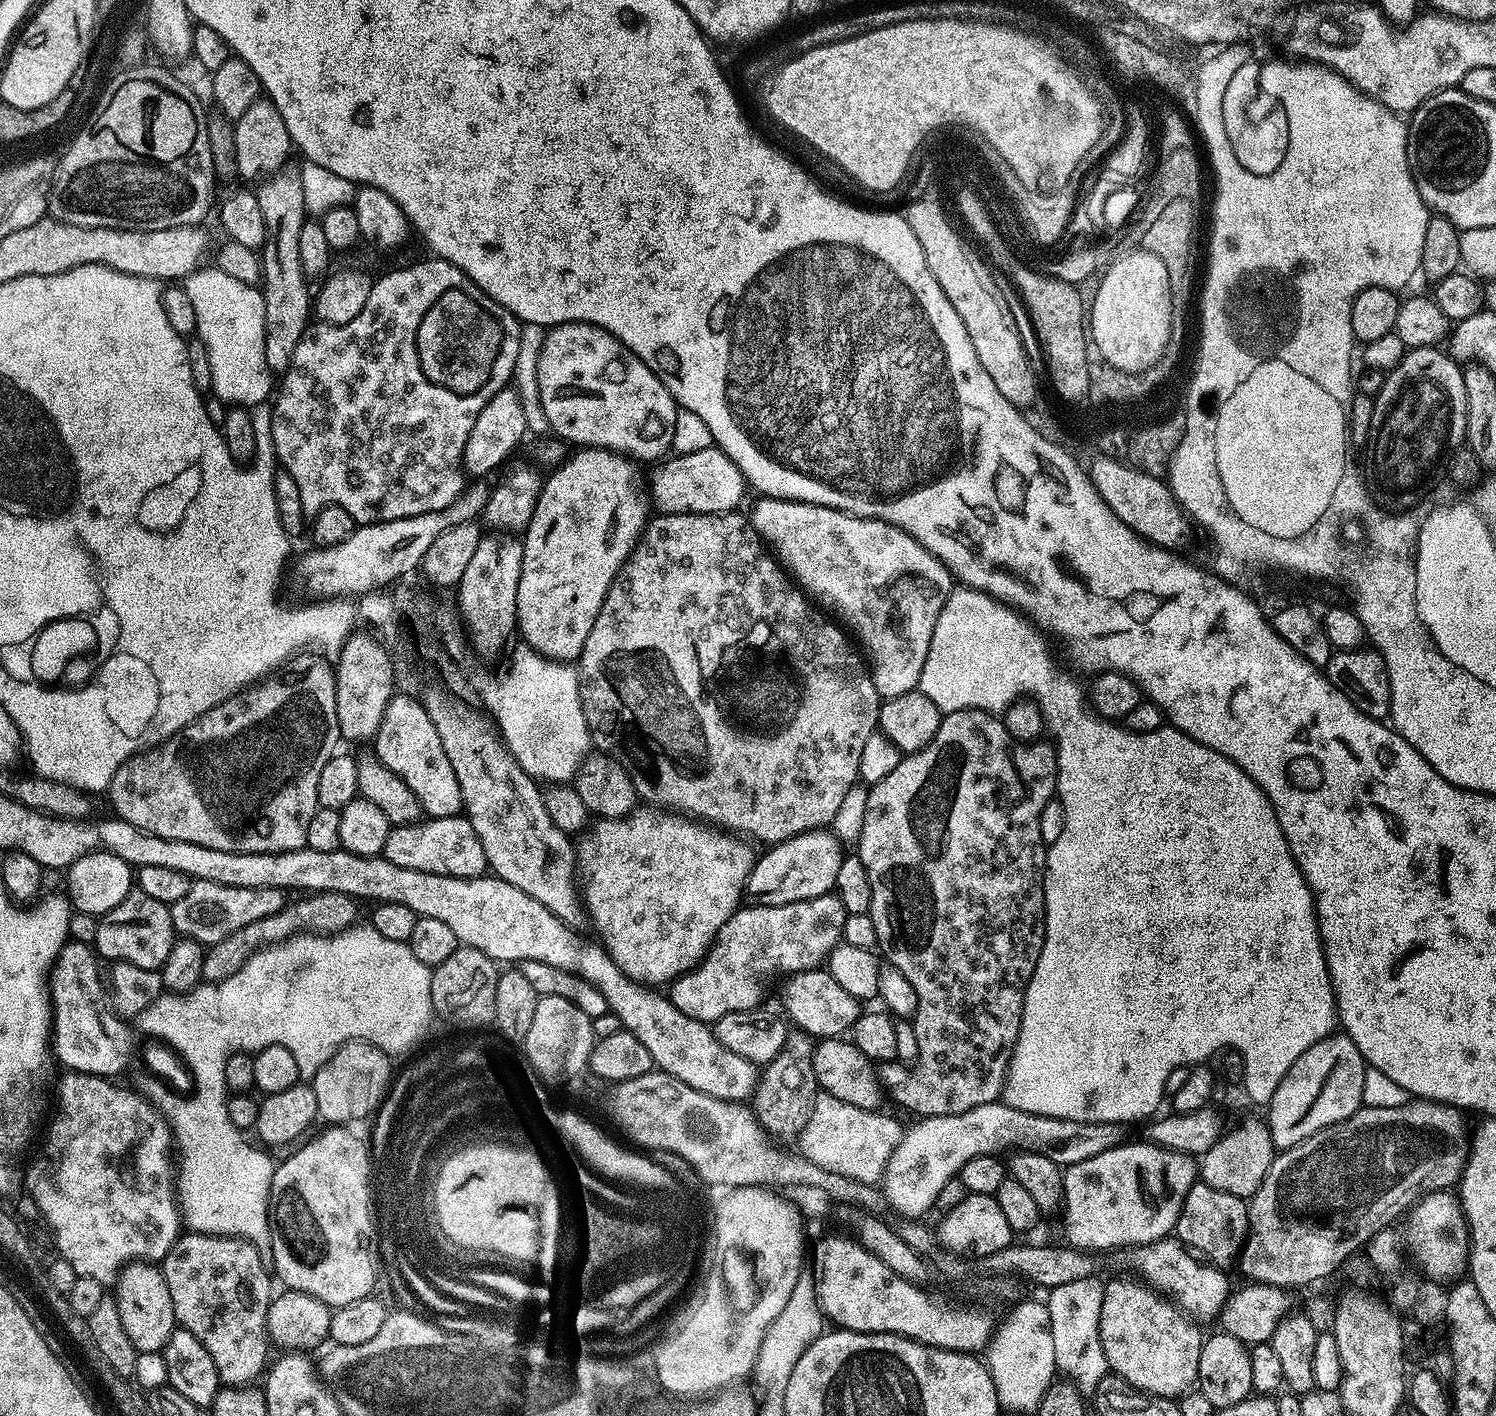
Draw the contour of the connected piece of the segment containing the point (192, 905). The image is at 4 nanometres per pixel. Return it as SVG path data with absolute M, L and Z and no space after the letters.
M197 880L190 886L186 898L178 898L178 902L170 905L172 926L181 937L211 946L222 942L222 938L230 938L230 934L242 930L242 926L250 926L250 922L258 922L258 918L266 918L283 908L284 896L278 888L239 888Z

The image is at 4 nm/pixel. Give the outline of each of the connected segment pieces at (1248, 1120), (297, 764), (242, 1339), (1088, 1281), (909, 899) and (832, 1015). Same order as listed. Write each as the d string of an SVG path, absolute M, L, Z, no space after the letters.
M1244 1116L1229 1132L1228 1129L1221 1131L1214 1146L1210 1146L1210 1150L1199 1157L1199 1179L1214 1190L1222 1190L1222 1194L1251 1198L1258 1186L1262 1186L1262 1178L1266 1178L1266 1170L1270 1170L1277 1151L1270 1138L1267 1119Z
M297 655L279 674L273 674L261 680L259 684L245 688L243 692L232 696L226 702L206 710L206 714L199 716L193 724L185 726L183 732L170 737L155 750L138 754L123 764L106 789L106 796L112 799L112 806L116 810L115 815L121 820L130 822L130 826L138 826L138 830L149 832L158 838L194 842L198 846L210 846L210 850L266 854L267 852L289 852L305 847L306 829L310 826L310 818L314 818L317 808L320 807L318 778L326 762L330 762L330 758L337 755L339 748L336 747L341 746L342 739L338 713L335 709L336 673L333 667L314 656L299 656Z
M188 1230L164 1255L162 1271L174 1301L177 1325L190 1330L206 1346L214 1366L218 1366L221 1385L248 1386L254 1382L251 1380L259 1381L270 1360L268 1307L274 1289L273 1277L262 1266L258 1250L240 1236L211 1236Z
M1091 1274L1051 1289L1046 1296L1050 1310L1050 1334L1054 1334L1054 1362L1077 1390L1085 1394L1095 1393L1098 1382L1108 1380L1110 1376L1106 1350L1102 1350L1100 1337L1104 1286L1103 1279Z
M977 708L950 712L941 719L938 726L938 734L934 734L934 738L926 747L917 752L907 753L900 759L898 766L894 766L894 770L890 770L890 774L886 774L886 778L882 778L882 782L878 782L868 788L865 818L863 819L862 834L858 843L858 854L862 858L862 866L866 866L866 874L870 874L870 894L872 897L870 898L868 912L874 922L876 943L882 956L882 951L884 951L885 957L883 956L883 959L887 963L893 964L898 970L902 970L906 982L910 982L910 986L914 986L914 994L918 994L916 1014L911 1017L910 1021L918 1040L919 1063L921 1065L924 1064L925 1069L923 1068L923 1071L930 1074L930 1087L927 1089L926 1099L922 1105L922 1112L925 1117L962 1114L963 1111L972 1110L976 1106L984 1106L987 1103L999 1101L1008 1079L1008 1066L1012 1062L1012 1051L1016 1049L1016 1043L1020 1037L1020 1023L1024 1013L1024 995L1028 989L1030 978L1034 974L1034 966L1038 966L1038 958L1042 954L1042 946L1044 945L1044 869L1048 866L1048 850L1046 839L1044 840L1044 828L1040 825L1040 819L1044 816L1044 807L1051 800L1053 803L1056 796L1056 749L1051 743L1044 743L1037 742L1031 745L1021 744L1013 740L1012 735L1006 730L1003 719L991 712L983 712Z
M810 968L805 972L794 972L784 984L782 1003L789 1021L801 1028L801 1033L812 1038L840 1038L855 1025L862 1015L862 1008L855 997L851 996L834 982L832 975L820 968Z

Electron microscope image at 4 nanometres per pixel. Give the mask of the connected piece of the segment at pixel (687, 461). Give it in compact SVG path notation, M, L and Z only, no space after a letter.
M713 446L706 450L697 450L694 454L681 456L672 454L660 466L661 468L652 476L650 494L654 499L655 507L657 504L660 507L657 509L661 513L710 514L711 512L730 512L741 507L740 499L744 496L744 488L746 489L744 475L720 448Z

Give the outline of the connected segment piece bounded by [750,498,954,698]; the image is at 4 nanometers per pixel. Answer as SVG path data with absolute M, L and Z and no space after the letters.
M760 498L750 511L750 519L756 533L775 552L789 577L814 598L821 609L837 608L844 615L843 623L849 629L856 628L860 635L859 643L870 661L872 680L877 690L886 694L887 698L898 698L898 694L917 691L922 666L926 666L926 654L930 654L930 638L934 638L938 612L954 587L954 577L946 565L906 530L885 520L851 516L836 508L803 504L801 500Z

